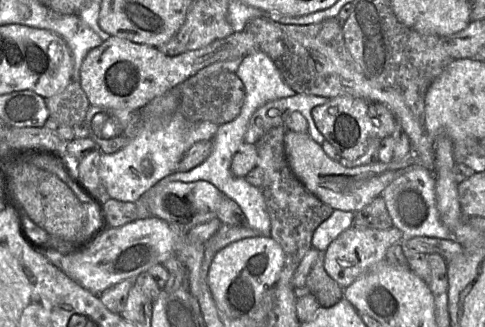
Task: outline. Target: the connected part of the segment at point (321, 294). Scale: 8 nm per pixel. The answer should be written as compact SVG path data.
M319 252L306 279L306 285L310 293L318 300L321 306L334 306L339 302L342 295L342 287L331 278L324 268L324 252Z

